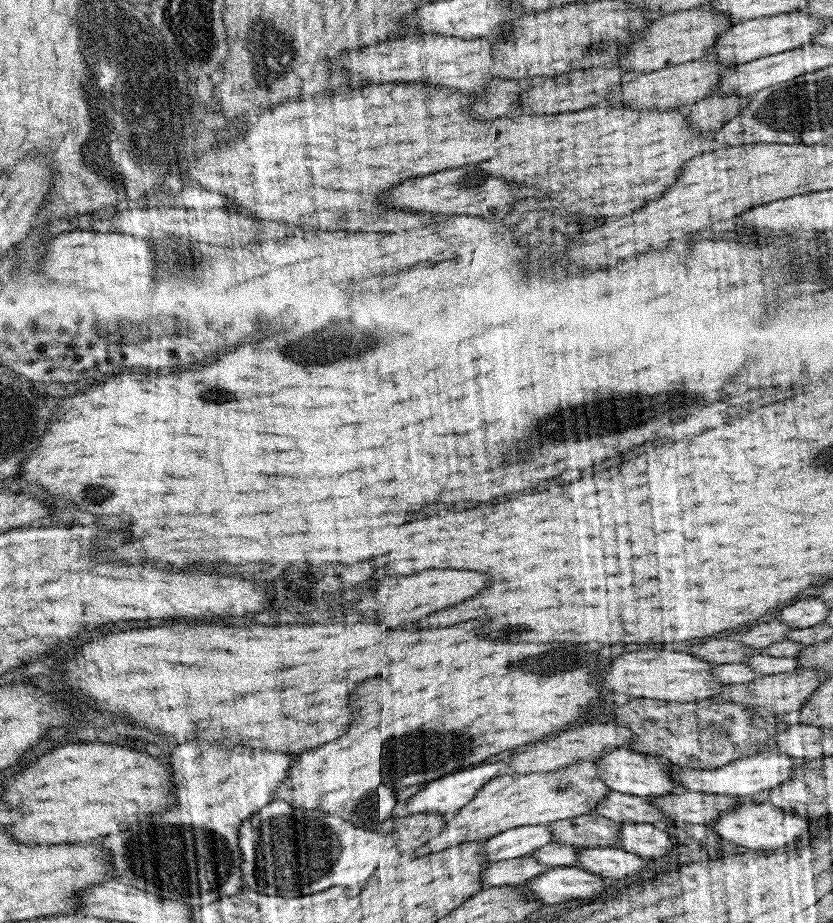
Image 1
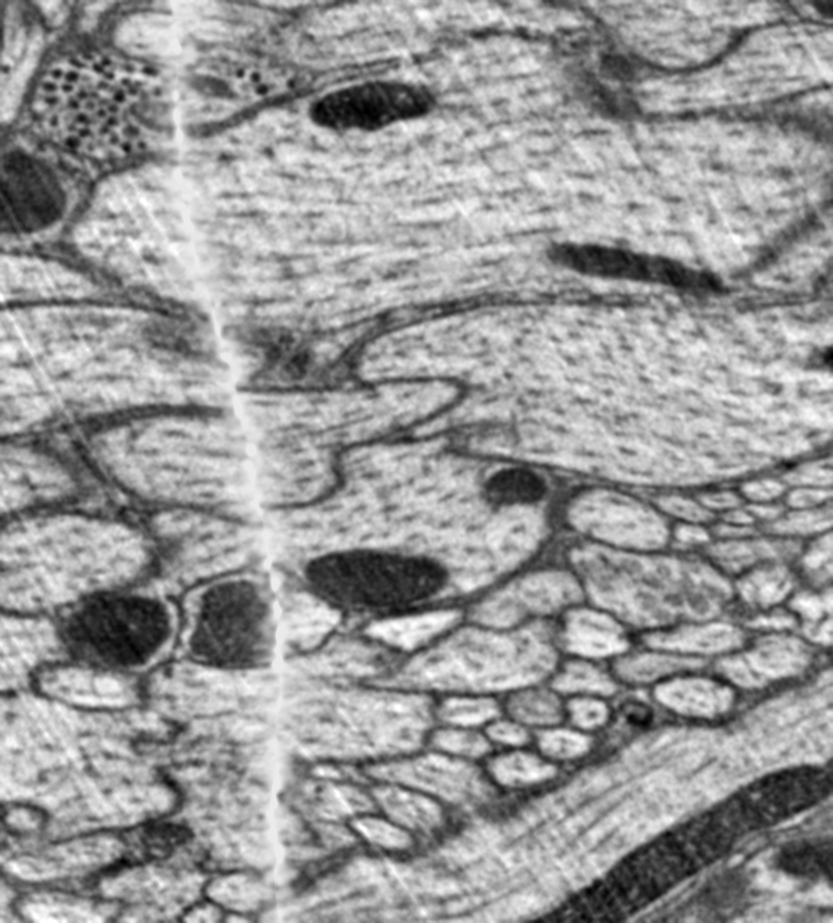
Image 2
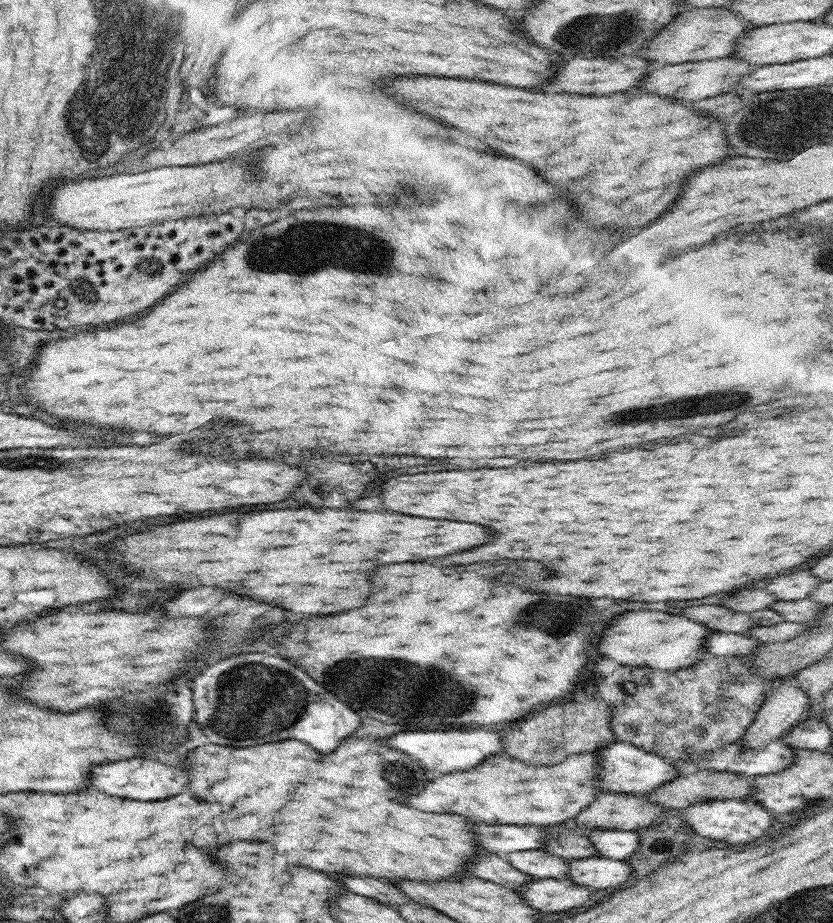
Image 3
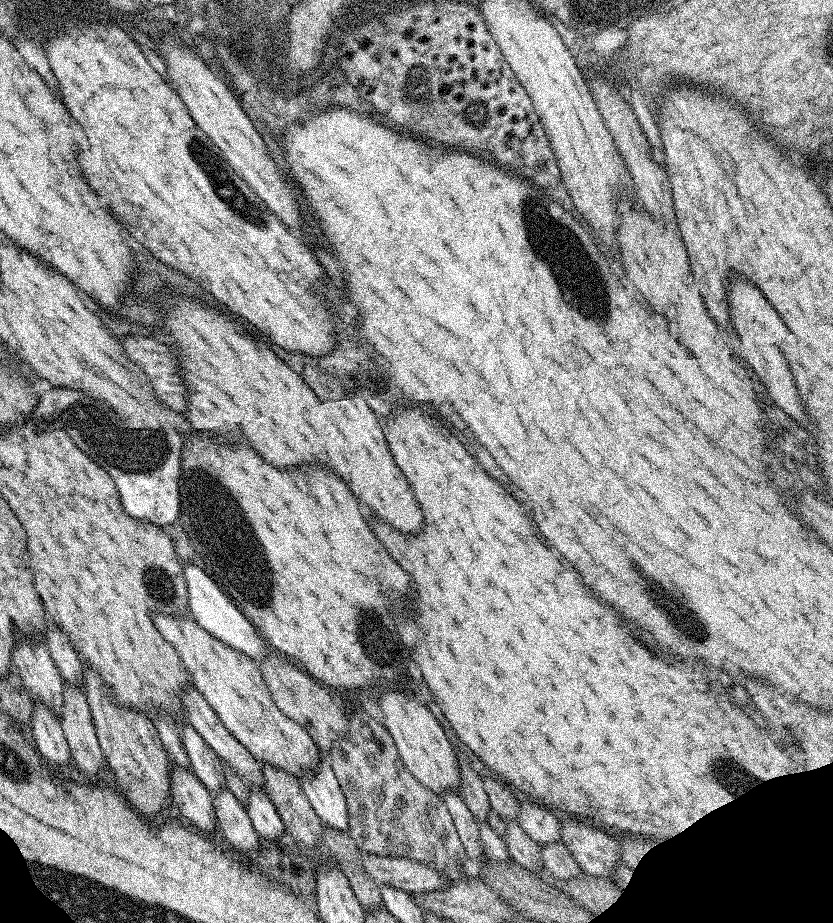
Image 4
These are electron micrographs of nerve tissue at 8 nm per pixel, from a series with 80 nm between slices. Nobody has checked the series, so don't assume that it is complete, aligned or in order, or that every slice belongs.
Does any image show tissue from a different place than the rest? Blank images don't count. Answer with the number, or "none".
none

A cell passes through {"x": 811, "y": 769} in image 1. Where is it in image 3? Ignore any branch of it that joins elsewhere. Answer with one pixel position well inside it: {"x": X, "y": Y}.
{"x": 816, "y": 775}

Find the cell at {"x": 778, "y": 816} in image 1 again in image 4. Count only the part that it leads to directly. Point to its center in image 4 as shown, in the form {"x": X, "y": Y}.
{"x": 338, "y": 906}

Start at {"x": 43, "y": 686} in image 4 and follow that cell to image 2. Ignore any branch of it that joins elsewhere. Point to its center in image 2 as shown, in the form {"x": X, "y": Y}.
{"x": 336, "y": 801}

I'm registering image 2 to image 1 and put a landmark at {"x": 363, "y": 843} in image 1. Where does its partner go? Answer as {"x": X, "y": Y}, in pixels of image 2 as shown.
{"x": 308, "y": 607}

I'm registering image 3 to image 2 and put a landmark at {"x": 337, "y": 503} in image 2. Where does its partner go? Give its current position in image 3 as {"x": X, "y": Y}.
{"x": 350, "y": 613}

